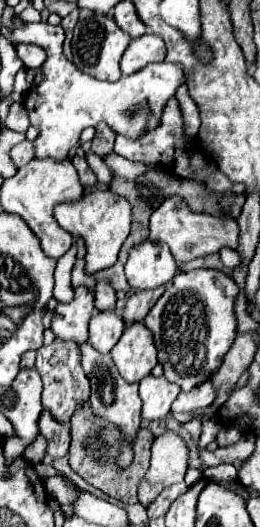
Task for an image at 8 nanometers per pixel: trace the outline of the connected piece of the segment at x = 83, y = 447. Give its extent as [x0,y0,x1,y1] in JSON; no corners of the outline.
[70,404,154,504]

